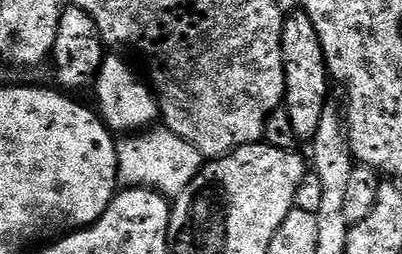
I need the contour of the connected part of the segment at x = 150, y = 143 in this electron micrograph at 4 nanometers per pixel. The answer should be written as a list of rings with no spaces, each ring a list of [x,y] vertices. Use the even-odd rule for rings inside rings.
[[[148,129],[143,133],[133,134],[125,143],[121,142],[118,147],[120,166],[118,175],[124,179],[129,188],[151,189],[159,191],[165,197],[173,197],[179,191],[184,191],[196,179],[200,171],[202,156],[200,150],[190,145],[182,137],[167,129]]]

